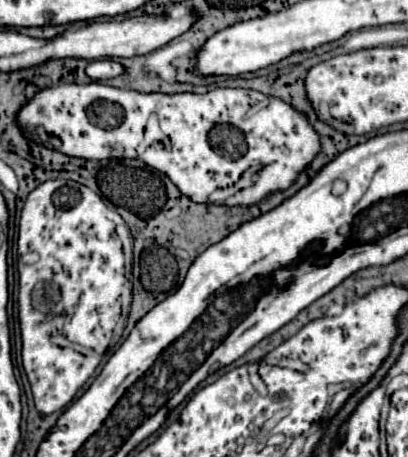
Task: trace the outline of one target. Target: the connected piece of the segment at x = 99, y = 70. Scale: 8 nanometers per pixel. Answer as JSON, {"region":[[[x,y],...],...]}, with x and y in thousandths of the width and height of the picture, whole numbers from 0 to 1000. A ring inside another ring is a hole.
{"region":[[[230,131],[211,144],[211,162],[225,175],[265,175],[265,171],[279,171],[299,158],[304,158],[304,149],[275,131]]]}

